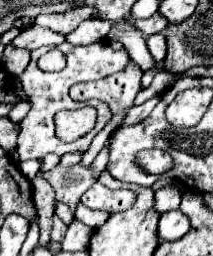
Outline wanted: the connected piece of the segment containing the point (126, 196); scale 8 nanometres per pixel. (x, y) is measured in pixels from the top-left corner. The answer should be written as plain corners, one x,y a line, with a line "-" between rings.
95,181
95,187
87,189
83,193
81,203
89,209
103,209
109,213
117,213
117,211
125,211
133,205
135,195
127,189
111,190
99,181

